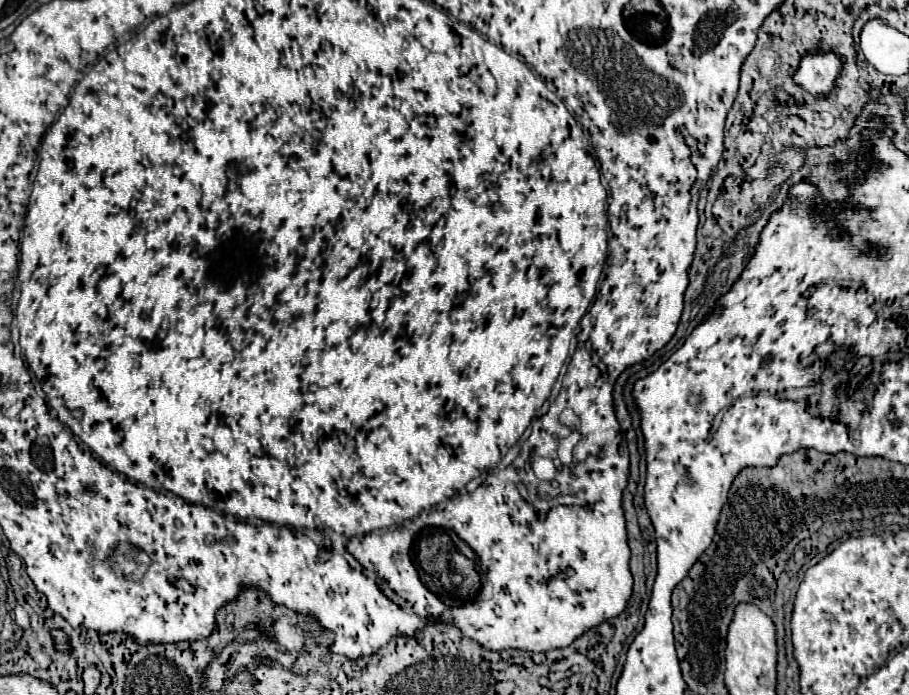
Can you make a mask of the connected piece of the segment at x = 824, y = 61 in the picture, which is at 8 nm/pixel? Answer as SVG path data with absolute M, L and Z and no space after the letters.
M819 52L801 60L801 66L795 72L795 82L813 96L827 96L833 90L839 72L841 60L833 52Z

